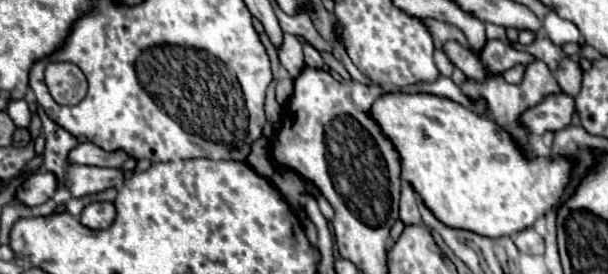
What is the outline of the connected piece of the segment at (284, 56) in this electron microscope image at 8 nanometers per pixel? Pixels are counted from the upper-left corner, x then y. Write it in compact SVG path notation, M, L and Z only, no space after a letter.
M283 34L283 44L279 46L277 54L279 54L279 62L287 70L289 78L299 76L299 72L305 68L303 52L301 52L301 42L295 36Z

